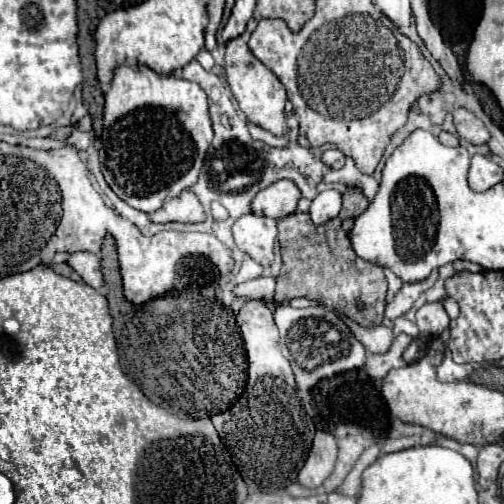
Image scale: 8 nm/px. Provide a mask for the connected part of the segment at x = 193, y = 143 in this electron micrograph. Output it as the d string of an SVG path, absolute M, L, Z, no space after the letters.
M118 66L116 68L116 74L114 74L114 80L112 80L112 88L106 92L106 104L104 104L104 130L102 130L102 144L100 144L100 162L102 166L108 170L110 176L114 178L106 178L108 186L126 202L130 204L132 208L136 210L142 210L142 212L156 212L164 202L176 198L180 192L188 190L190 186L196 184L198 180L198 174L200 174L200 168L204 164L204 156L206 156L206 150L212 142L212 124L210 124L210 116L208 116L208 100L206 100L206 94L204 90L196 84L196 82L188 82L188 80L182 80L182 78L176 78L176 76L166 76L166 78L160 78L156 72L140 66L138 70L130 68L130 66Z

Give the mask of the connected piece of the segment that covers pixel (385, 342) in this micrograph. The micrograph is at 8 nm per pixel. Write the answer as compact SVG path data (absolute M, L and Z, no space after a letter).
M343 315L342 320L352 330L352 334L358 338L358 342L362 342L364 348L370 350L372 354L384 354L384 352L390 350L392 340L394 340L394 334L392 334L390 328L386 328L382 324L380 326L368 326L368 328L364 328L364 326L352 322L352 320Z

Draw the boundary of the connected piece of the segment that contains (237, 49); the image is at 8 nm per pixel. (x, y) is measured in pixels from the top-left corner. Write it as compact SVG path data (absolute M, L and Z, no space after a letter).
M245 30L238 38L226 42L226 82L230 84L232 96L250 122L258 124L264 130L270 130L276 136L284 136L288 132L285 118L286 90L276 74L260 64L260 60L250 52L248 41L251 34Z

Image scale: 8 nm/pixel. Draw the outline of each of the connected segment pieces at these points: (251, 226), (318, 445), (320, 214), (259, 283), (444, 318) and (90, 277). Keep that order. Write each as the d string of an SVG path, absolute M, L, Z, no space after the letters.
M244 214L232 226L236 246L252 256L262 266L270 266L274 260L274 242L276 242L276 220L256 214Z
M318 430L306 464L298 472L298 482L306 488L318 488L336 464L336 438L330 432Z
M324 190L312 200L308 214L310 214L312 222L316 226L320 226L320 224L336 218L340 208L342 208L342 194L338 190Z
M261 277L252 282L242 284L240 288L244 288L244 296L250 298L258 298L258 300L272 300L272 294L275 293L276 282L272 277Z
M430 302L418 308L416 312L416 324L420 328L420 338L430 340L434 336L440 336L448 328L448 314L442 306L442 302Z
M74 252L68 258L68 266L74 268L82 280L92 288L102 288L102 270L100 270L100 258L92 252Z

